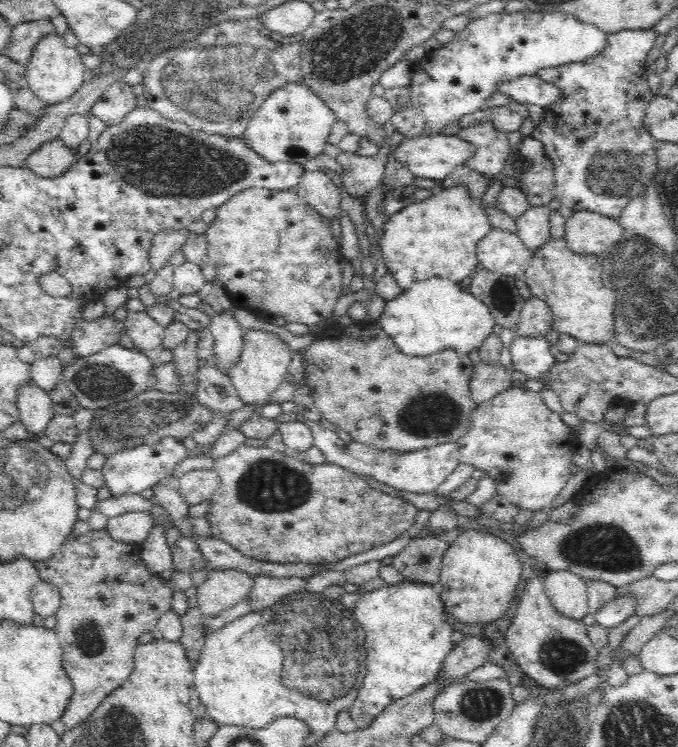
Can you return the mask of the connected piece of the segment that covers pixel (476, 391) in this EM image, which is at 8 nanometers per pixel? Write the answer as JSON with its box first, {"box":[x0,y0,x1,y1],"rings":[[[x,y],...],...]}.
{"box":[469,361,512,405],"rings":[[[480,361],[475,365],[469,387],[472,400],[476,405],[488,402],[497,394],[508,390],[512,386],[511,374],[498,364],[488,364]]]}

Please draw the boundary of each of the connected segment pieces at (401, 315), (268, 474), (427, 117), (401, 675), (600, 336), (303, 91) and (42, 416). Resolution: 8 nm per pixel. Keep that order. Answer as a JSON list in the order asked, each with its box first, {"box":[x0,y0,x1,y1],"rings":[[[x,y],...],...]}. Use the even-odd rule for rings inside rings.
[{"box":[377,278,496,357],"rings":[[[427,278],[418,281],[408,287],[392,300],[386,301],[386,307],[377,325],[392,337],[394,344],[404,353],[413,357],[424,357],[429,354],[440,352],[444,349],[454,349],[463,356],[479,350],[482,342],[492,334],[492,328],[496,322],[488,309],[479,298],[472,293],[468,293],[460,286],[459,283],[450,282],[450,280],[440,280],[440,278]]]},{"box":[205,445,419,562],"rings":[[[242,445],[232,454],[214,461],[212,469],[220,477],[221,484],[212,495],[210,508],[205,514],[210,523],[211,536],[260,562],[338,562],[396,540],[414,524],[419,511],[404,498],[378,491],[356,473],[338,465],[326,462],[313,465],[266,446]]]},{"box":[386,8,608,140],"rings":[[[525,8],[520,12],[496,12],[470,20],[464,30],[443,47],[426,52],[419,61],[412,63],[410,106],[404,107],[399,113],[395,112],[387,120],[386,132],[395,140],[440,135],[446,124],[456,124],[462,116],[486,108],[486,100],[498,91],[500,82],[536,75],[542,68],[586,60],[594,54],[600,54],[606,46],[608,33],[560,11],[534,12]]]},{"box":[348,581,452,729],"rings":[[[402,581],[359,595],[353,608],[353,618],[360,623],[365,632],[365,650],[367,651],[367,676],[354,705],[348,710],[360,729],[368,727],[383,710],[399,702],[402,698],[415,694],[418,690],[432,685],[441,672],[444,660],[452,653],[452,622],[448,618],[441,593],[436,592],[430,583]]]},{"box":[522,238,615,345],"rings":[[[565,238],[553,239],[533,255],[522,278],[532,294],[546,302],[552,312],[553,327],[581,344],[613,345],[615,294],[602,282],[602,258],[596,254],[576,254],[568,249]]]},{"box":[241,83,336,165],"rings":[[[288,83],[272,91],[252,115],[241,138],[268,162],[296,162],[304,165],[324,153],[328,136],[336,123],[334,111],[312,89],[300,83]]]},{"box":[16,381,55,437],"rings":[[[33,381],[26,382],[24,386],[20,386],[16,400],[19,420],[22,421],[30,436],[38,437],[44,434],[48,428],[48,422],[55,414],[48,392],[36,386]]]}]

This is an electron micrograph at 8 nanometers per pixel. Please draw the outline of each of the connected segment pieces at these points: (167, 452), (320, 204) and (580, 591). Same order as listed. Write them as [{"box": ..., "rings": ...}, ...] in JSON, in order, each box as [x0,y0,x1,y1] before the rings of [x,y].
[{"box":[103,436,190,497],"rings":[[[164,436],[156,444],[142,444],[136,447],[115,453],[103,464],[105,486],[109,488],[112,497],[124,496],[124,494],[143,494],[143,491],[150,493],[162,478],[168,476],[174,467],[190,454],[182,445],[182,439],[173,436]]]},{"box":[296,172,341,223],"rings":[[[308,172],[296,186],[300,197],[330,223],[341,221],[340,188],[323,172]]]},{"box":[544,570,589,621],"rings":[[[569,570],[549,571],[544,588],[560,615],[582,621],[589,613],[587,582]]]}]

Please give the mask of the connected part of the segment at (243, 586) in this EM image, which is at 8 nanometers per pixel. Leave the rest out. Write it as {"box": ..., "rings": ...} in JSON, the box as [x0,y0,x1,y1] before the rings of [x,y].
{"box":[195,569,254,618],"rings":[[[211,569],[207,579],[197,587],[195,594],[197,598],[197,608],[205,618],[216,616],[236,606],[240,601],[244,601],[248,593],[252,590],[254,579],[251,574],[234,569]]]}

